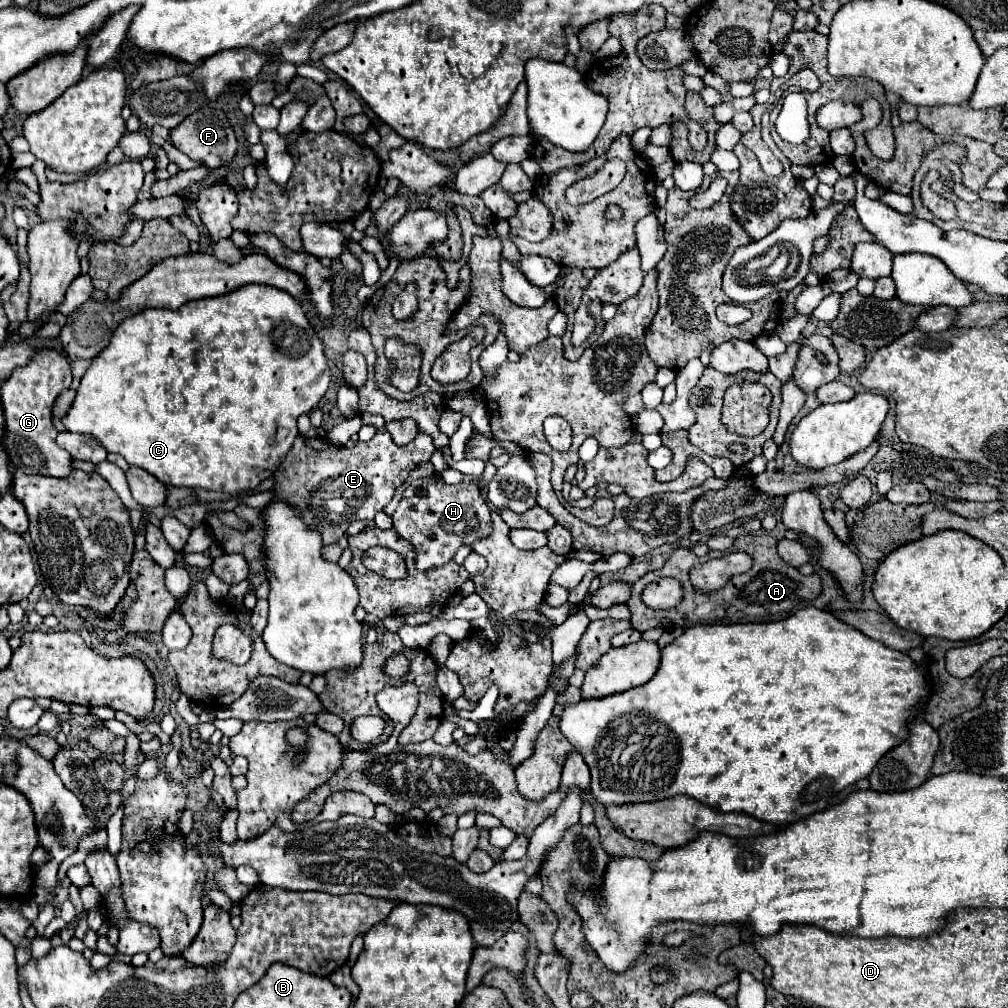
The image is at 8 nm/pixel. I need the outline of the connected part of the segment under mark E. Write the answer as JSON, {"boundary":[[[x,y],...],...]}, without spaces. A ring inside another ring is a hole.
{"boundary":[[[384,427],[376,431],[370,441],[358,441],[352,449],[334,445],[322,437],[298,435],[284,463],[272,475],[276,479],[272,501],[290,501],[298,507],[308,529],[320,531],[324,545],[338,543],[338,539],[346,535],[350,523],[358,519],[372,521],[374,515],[390,503],[394,491],[406,481],[408,473],[420,461],[430,461],[434,449],[428,433],[418,433],[410,445],[398,447]]]}

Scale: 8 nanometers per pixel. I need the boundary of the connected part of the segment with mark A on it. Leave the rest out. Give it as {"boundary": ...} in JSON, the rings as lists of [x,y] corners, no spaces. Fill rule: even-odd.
{"boundary":[[[744,533],[744,535],[736,537],[732,551],[750,553],[754,557],[754,565],[748,573],[734,577],[734,581],[730,585],[720,589],[720,593],[712,593],[712,595],[694,593],[690,579],[688,579],[688,571],[694,565],[700,565],[700,563],[710,561],[714,557],[722,557],[722,553],[710,551],[704,557],[696,557],[690,549],[678,547],[670,555],[670,559],[664,563],[662,569],[648,575],[650,577],[648,581],[640,579],[632,585],[632,597],[628,601],[628,609],[632,611],[632,627],[638,629],[640,633],[644,633],[644,631],[648,631],[660,623],[664,627],[688,627],[688,625],[696,625],[696,623],[740,623],[740,621],[750,621],[750,619],[762,619],[762,621],[770,619],[772,621],[772,619],[778,619],[780,615],[790,615],[790,611],[796,611],[794,607],[798,603],[812,601],[822,593],[822,579],[816,573],[804,577],[796,567],[790,567],[788,563],[784,563],[780,559],[780,555],[776,553],[776,545],[778,545],[778,539],[766,537],[766,535]],[[654,577],[674,577],[680,581],[680,585],[684,589],[684,597],[676,607],[662,611],[662,609],[650,609],[648,605],[644,605],[644,601],[642,601],[644,585],[654,581]]]}

